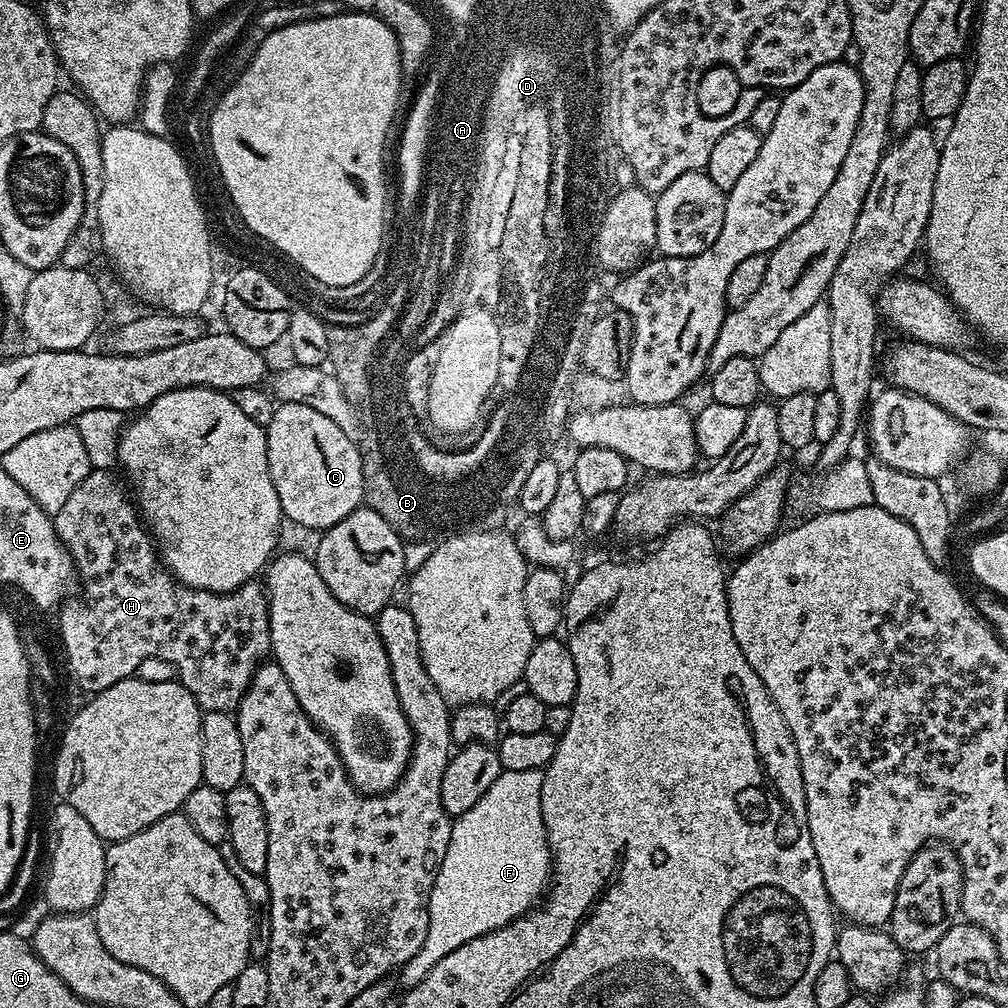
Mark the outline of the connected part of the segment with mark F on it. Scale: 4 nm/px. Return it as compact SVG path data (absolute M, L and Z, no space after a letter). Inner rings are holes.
M541 770L501 771L494 786L470 806L467 814L453 819L450 846L446 846L446 858L442 858L428 903L426 942L398 972L405 989L422 982L450 950L458 950L458 946L514 922L541 903L552 875L552 851L548 849L548 835L540 813L541 779Z

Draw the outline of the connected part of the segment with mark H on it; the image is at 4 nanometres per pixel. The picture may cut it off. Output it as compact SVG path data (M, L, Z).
M92 470L88 477L74 490L63 503L62 508L54 515L54 523L58 538L64 544L64 549L72 556L75 575L84 583L85 600L76 600L73 604L65 603L59 609L60 630L58 629L58 639L65 648L65 658L67 660L67 671L72 672L74 684L81 688L84 694L95 694L114 686L114 682L122 682L136 676L138 666L146 662L146 658L162 658L176 667L176 674L179 683L183 684L186 690L198 702L198 706L204 712L232 712L239 708L240 700L246 694L250 682L254 678L257 668L262 661L271 653L272 643L270 642L270 618L268 617L268 597L263 587L259 588L259 583L249 582L242 585L233 592L207 592L197 588L187 588L180 583L167 568L164 567L159 555L157 545L154 543L147 527L142 523L142 517L137 505L132 504L124 497L124 492L120 489L118 481L112 477L111 471Z

